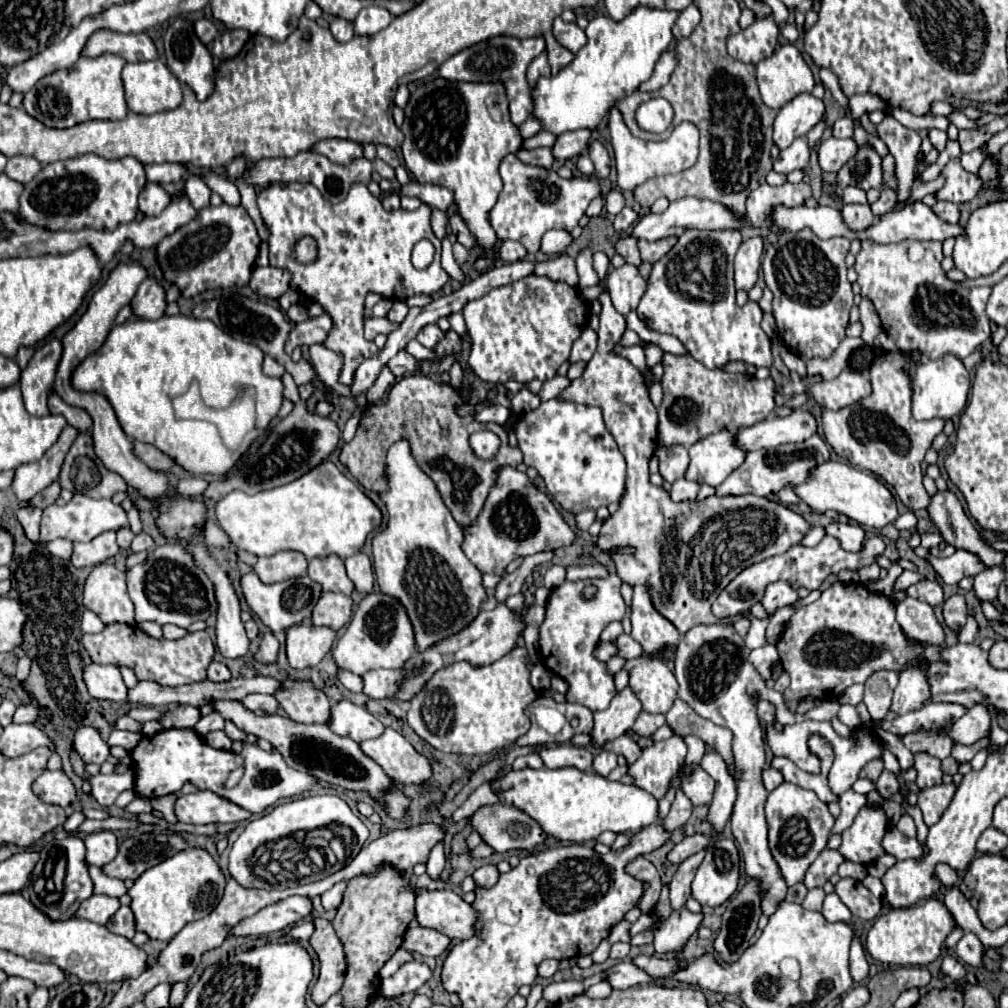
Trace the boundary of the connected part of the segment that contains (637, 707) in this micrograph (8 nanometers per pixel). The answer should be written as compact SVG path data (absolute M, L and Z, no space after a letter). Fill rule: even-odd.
M631 686L617 692L607 710L593 712L595 718L595 728L591 732L593 746L601 748L607 740L615 740L627 730L631 730L639 712L641 712L641 702L631 690Z

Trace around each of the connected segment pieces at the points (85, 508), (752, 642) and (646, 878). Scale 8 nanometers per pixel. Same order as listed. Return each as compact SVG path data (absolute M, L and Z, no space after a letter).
M75 494L73 500L65 506L52 504L43 510L40 523L40 542L51 542L55 538L67 538L73 542L89 542L95 536L107 530L119 530L127 522L127 514L119 504L113 504L110 499L93 500L83 494Z
M769 616L767 618L749 618L751 620L751 628L747 632L747 638L745 638L745 646L749 646L751 650L753 648L759 648L765 642L765 628L767 628L767 622L769 622Z
M639 856L639 858L631 860L625 870L627 870L627 874L631 874L633 878L637 878L639 882L645 884L645 892L643 892L643 898L639 902L639 908L645 914L651 912L657 898L659 898L659 892L661 892L661 878L659 878L655 866L649 860L645 860L643 856Z

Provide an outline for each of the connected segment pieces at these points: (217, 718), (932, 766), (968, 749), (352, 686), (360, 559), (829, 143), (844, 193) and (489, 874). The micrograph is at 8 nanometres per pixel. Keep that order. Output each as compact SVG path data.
M213 712L213 714L209 714L209 716L203 716L203 718L197 722L195 732L197 732L199 736L207 736L207 734L213 732L213 730L223 730L223 726L225 726L223 716L217 714L217 712Z
M915 754L915 770L917 770L917 786L921 790L941 784L943 772L941 762L937 758L931 758L929 754Z
M981 738L981 740L977 740L975 744L969 744L969 746L959 744L959 742L953 742L951 756L957 760L957 764L965 764L965 762L971 762L971 758L973 758L979 750L987 748L989 744L991 744L991 738Z
M337 668L337 678L341 680L341 684L351 690L351 692L361 692L363 690L363 682L357 674L349 672L349 670L343 670L343 668Z
M357 552L355 556L349 556L345 560L347 574L355 582L355 588L363 594L369 594L373 590L373 566L367 554Z
M827 138L819 144L819 164L823 172L837 172L843 164L847 164L849 158L853 158L857 152L857 144L853 138L841 140L841 138Z
M849 186L849 188L841 190L841 202L843 204L865 204L867 202L865 190L855 188L855 186Z
M493 864L477 868L473 874L475 884L481 888L493 888L497 884L497 878L499 878L499 872L497 872L497 866L493 866Z

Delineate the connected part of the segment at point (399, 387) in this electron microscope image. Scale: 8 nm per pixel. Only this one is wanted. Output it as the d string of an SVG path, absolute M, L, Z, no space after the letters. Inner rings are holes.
M425 374L403 376L391 386L387 402L369 408L367 418L357 428L355 438L343 446L339 458L367 490L381 494L387 490L383 476L387 448L395 440L407 438L417 464L435 480L455 520L459 524L471 524L471 520L475 520L479 514L479 508L483 508L483 500L487 498L489 488L497 480L499 466L517 466L523 462L523 454L519 448L511 448L507 444L507 432L499 424L479 424L473 420L473 416L459 418L455 414L457 404L461 404L461 398L453 392L451 386L437 384ZM479 430L495 432L501 440L499 452L491 460L477 458L469 446L469 436Z

